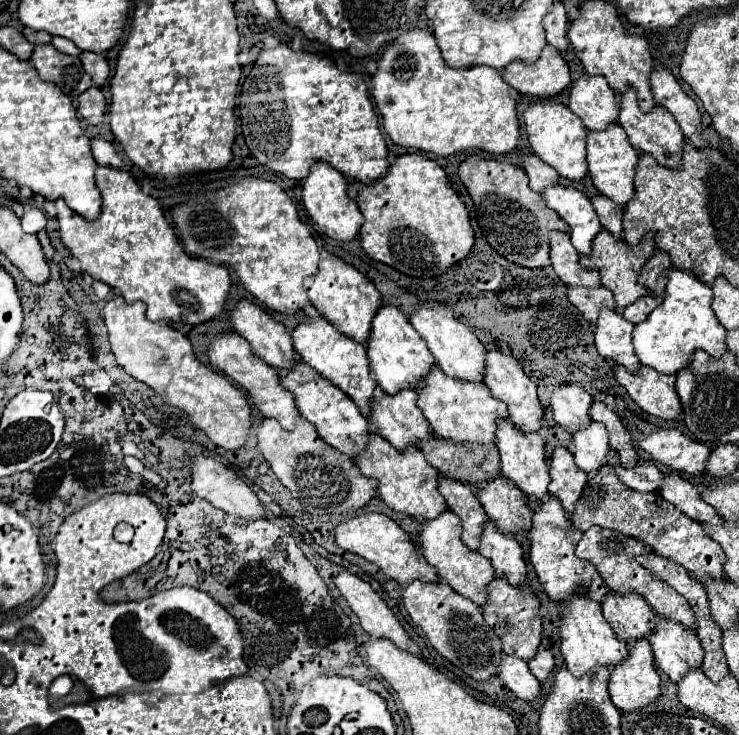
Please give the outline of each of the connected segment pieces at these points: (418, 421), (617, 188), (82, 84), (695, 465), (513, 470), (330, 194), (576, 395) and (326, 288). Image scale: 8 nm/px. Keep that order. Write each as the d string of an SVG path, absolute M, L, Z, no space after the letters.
M401 389L395 395L389 393L377 393L369 407L369 423L377 427L377 433L383 435L393 447L407 447L407 445L417 445L417 441L427 439L431 435L431 429L427 425L427 419L423 417L421 409L417 407L417 393L413 389Z
M619 123L607 125L603 131L587 131L587 165L593 185L599 193L613 199L617 205L625 205L633 195L633 175L639 153L631 147L625 129Z
M51 43L35 45L29 63L43 81L55 83L69 97L77 97L91 87L91 77L83 71L79 57L59 53Z
M661 427L639 441L639 447L651 455L651 459L665 463L673 471L685 471L697 475L705 469L705 461L711 449L699 441L693 441L675 427Z
M509 417L497 419L497 449L501 455L501 475L511 479L525 495L533 495L541 499L549 485L549 467L545 463L545 441L539 433L523 433Z
M315 161L309 169L309 175L301 179L301 187L305 209L325 235L339 241L351 241L357 235L359 227L363 225L363 215L357 203L347 195L347 179L337 169L333 169L323 161Z
M563 383L557 385L551 393L549 407L553 409L553 419L565 427L569 433L583 427L589 417L591 395L577 383Z
M323 253L317 273L305 277L303 285L313 307L317 307L317 311L323 313L341 333L353 337L359 343L367 341L371 319L381 305L381 295L363 273L359 273L353 265L345 263L341 257L333 253Z

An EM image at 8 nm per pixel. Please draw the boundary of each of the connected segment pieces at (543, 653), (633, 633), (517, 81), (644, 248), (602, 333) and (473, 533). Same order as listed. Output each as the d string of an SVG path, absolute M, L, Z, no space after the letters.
M539 649L539 651L535 653L535 657L529 661L529 669L531 669L531 673L533 673L541 683L547 681L547 677L549 677L553 665L555 665L553 655L551 655L547 649Z
M609 591L603 597L603 617L627 643L647 637L655 625L655 613L639 593Z
M545 45L541 57L533 63L511 61L503 69L503 79L523 95L529 97L551 97L571 85L569 65L553 45Z
M601 229L597 233L597 237L593 239L591 255L581 255L581 263L585 267L593 267L601 273L601 283L607 289L611 289L611 293L615 295L617 307L623 309L629 303L635 303L639 297L643 297L643 293L647 293L647 289L643 289L643 285L637 283L637 277L639 277L639 269L641 269L643 261L651 255L651 249L655 249L655 241L653 241L651 233L647 233L639 245L629 245L623 239L615 239L607 229Z
M603 307L601 315L595 323L595 333L593 333L597 351L605 359L611 359L611 361L623 365L629 371L637 371L641 365L633 351L633 343L631 343L633 327L635 325L631 321L627 321L617 309Z
M439 475L437 481L439 481L439 493L445 497L447 507L461 517L461 523L463 523L461 539L471 549L477 549L479 537L481 537L481 527L483 527L487 515L479 503L479 499L475 497L473 487L465 485L463 481L457 481L457 479L447 479L443 475Z

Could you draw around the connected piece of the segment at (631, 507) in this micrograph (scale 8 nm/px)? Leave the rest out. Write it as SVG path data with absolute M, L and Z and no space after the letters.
M611 465L599 467L589 477L575 511L571 513L573 529L587 531L591 525L621 531L623 535L649 545L655 553L683 565L701 583L703 573L719 573L719 577L723 577L723 553L719 553L719 545L715 545L715 541L709 541L701 525L683 515L675 505L667 503L659 493L641 493L623 485L619 477L615 477L615 469L611 469Z

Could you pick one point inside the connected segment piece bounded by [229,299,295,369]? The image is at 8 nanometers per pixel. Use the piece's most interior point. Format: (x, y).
(270, 340)

